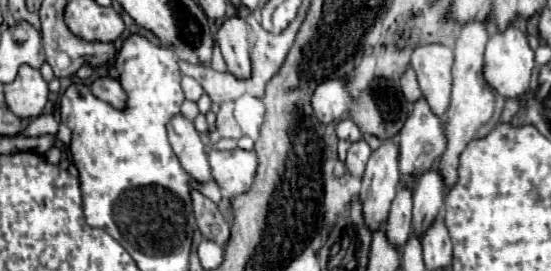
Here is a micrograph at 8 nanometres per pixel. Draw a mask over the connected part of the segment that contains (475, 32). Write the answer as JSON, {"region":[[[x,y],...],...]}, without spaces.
{"region":[[[473,20],[467,22],[461,30],[461,36],[455,44],[455,64],[453,64],[453,94],[451,94],[451,106],[445,112],[445,138],[447,148],[437,162],[437,168],[441,168],[441,176],[445,176],[445,190],[449,190],[457,182],[457,166],[459,156],[467,148],[469,140],[481,138],[489,134],[489,130],[497,124],[497,116],[505,104],[505,100],[485,82],[483,78],[483,52],[485,44],[491,36],[491,24],[485,20]]]}

